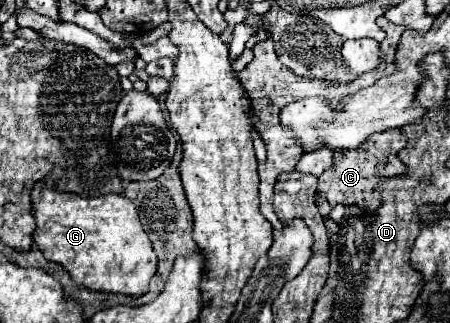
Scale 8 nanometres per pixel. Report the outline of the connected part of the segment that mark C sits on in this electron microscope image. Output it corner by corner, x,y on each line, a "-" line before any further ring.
387,129
383,133
373,133
361,147
357,149
335,149
333,165
319,175
317,179
317,209
323,217
329,215
331,207
337,203
343,205
359,205
363,211
375,213
379,207
379,197
375,185
379,177
393,177
405,173
405,165
397,159
397,151
405,147
405,137
399,129

